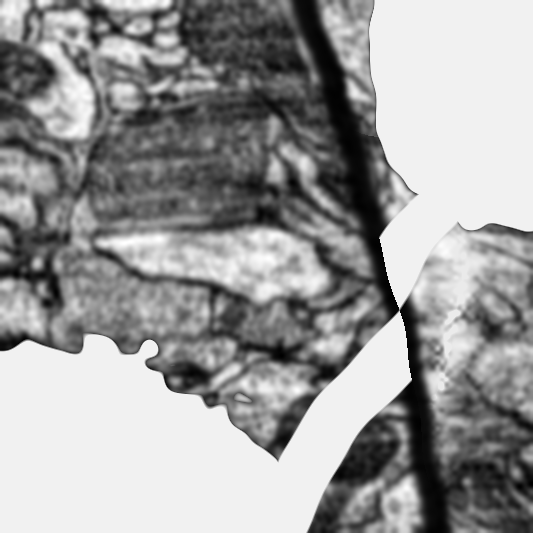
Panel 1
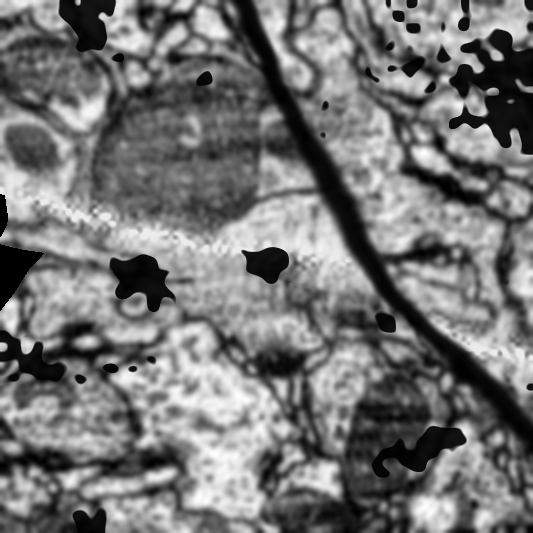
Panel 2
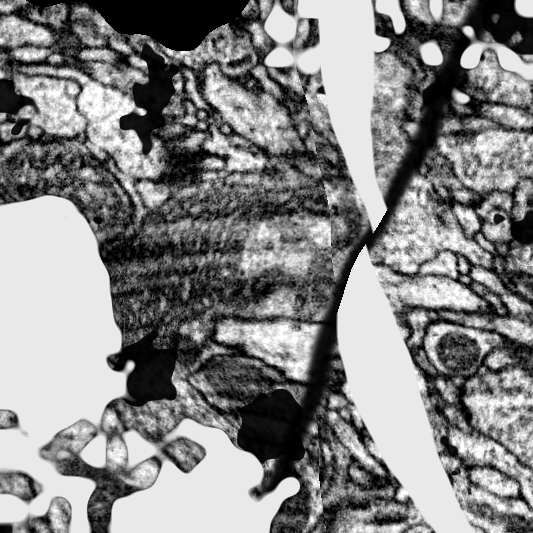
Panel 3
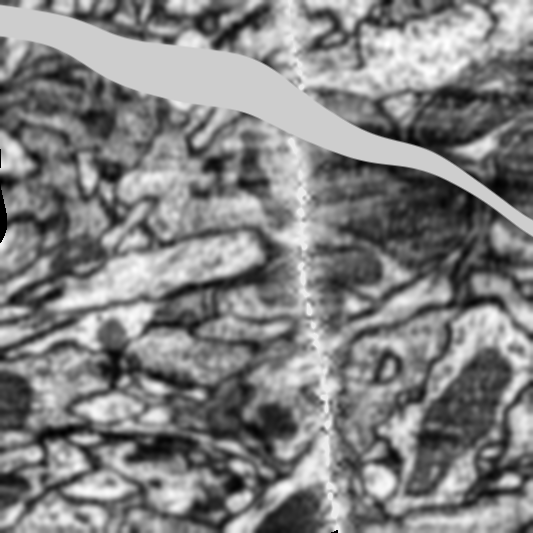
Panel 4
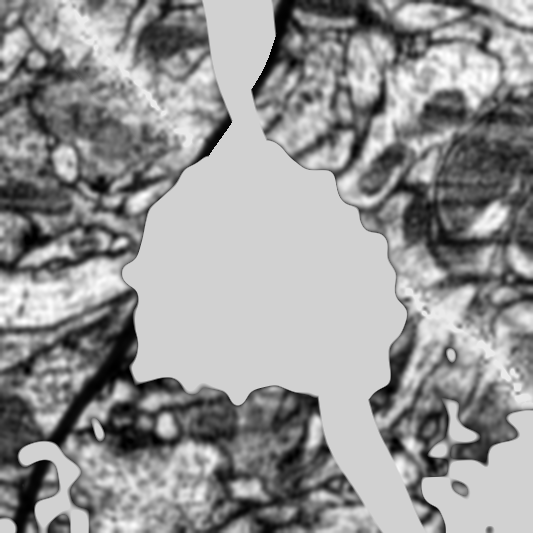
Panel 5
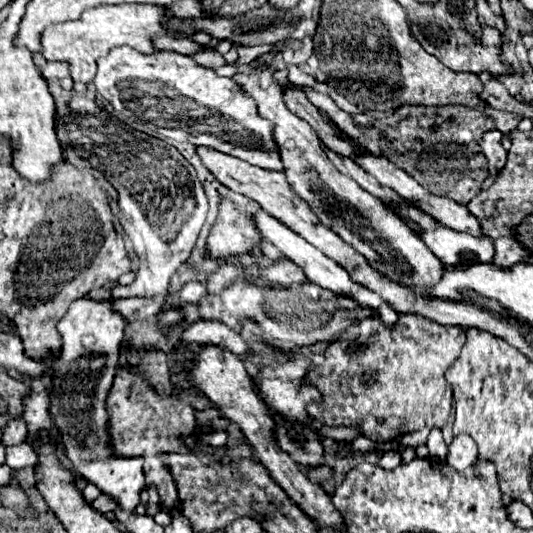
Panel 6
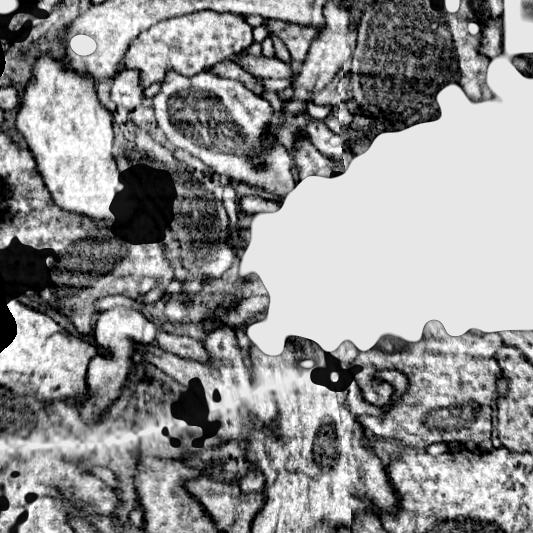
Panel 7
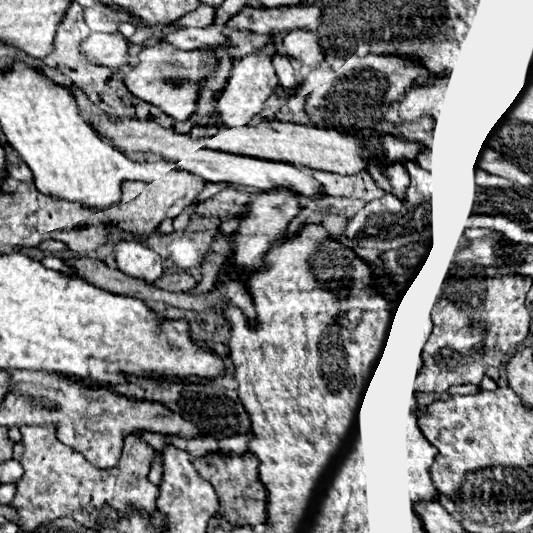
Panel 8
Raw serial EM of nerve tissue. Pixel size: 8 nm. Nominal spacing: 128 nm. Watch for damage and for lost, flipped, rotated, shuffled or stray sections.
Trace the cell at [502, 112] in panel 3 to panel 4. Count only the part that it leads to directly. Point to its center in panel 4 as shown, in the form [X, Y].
[125, 15]

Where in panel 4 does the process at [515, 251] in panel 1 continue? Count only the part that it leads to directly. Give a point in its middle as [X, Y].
[88, 174]

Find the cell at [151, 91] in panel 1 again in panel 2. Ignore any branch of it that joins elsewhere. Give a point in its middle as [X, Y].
[183, 6]

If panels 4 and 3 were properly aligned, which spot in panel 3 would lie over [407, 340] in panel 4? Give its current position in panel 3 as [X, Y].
[165, 421]

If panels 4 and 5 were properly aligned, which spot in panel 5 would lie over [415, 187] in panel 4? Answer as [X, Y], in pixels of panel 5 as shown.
[464, 221]

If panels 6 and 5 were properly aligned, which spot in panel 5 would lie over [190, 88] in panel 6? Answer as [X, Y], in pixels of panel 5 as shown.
[416, 83]

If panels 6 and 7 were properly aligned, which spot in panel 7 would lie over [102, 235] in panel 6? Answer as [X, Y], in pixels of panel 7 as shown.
[132, 258]

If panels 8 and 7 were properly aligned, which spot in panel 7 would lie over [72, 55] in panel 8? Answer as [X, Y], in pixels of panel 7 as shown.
[118, 88]

